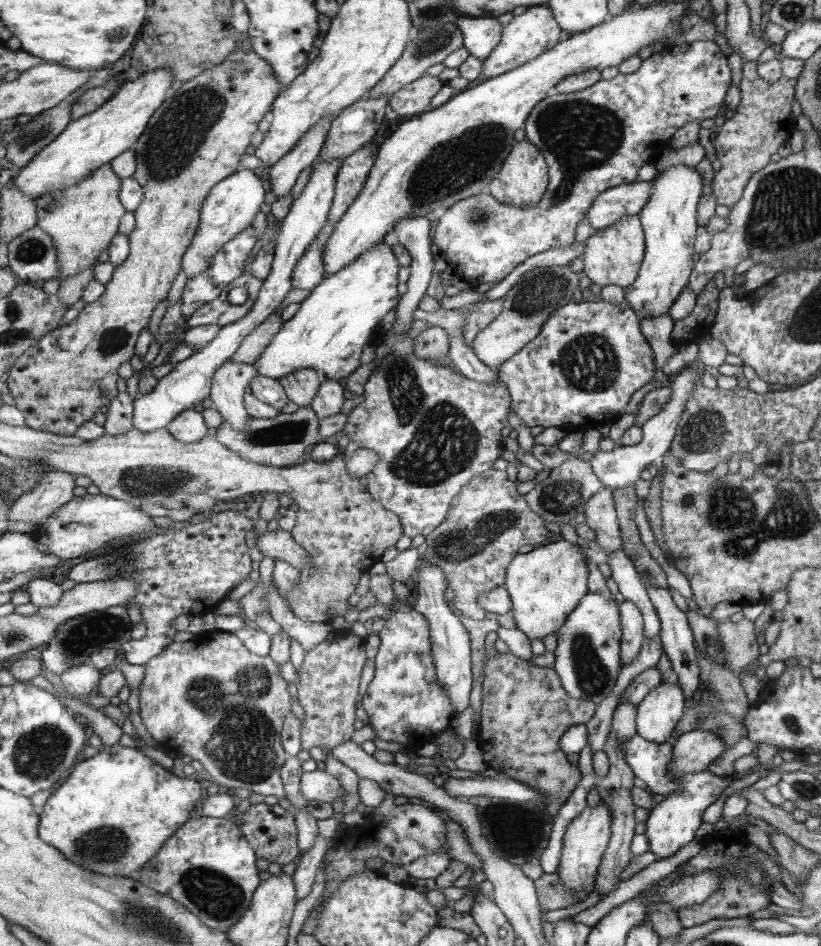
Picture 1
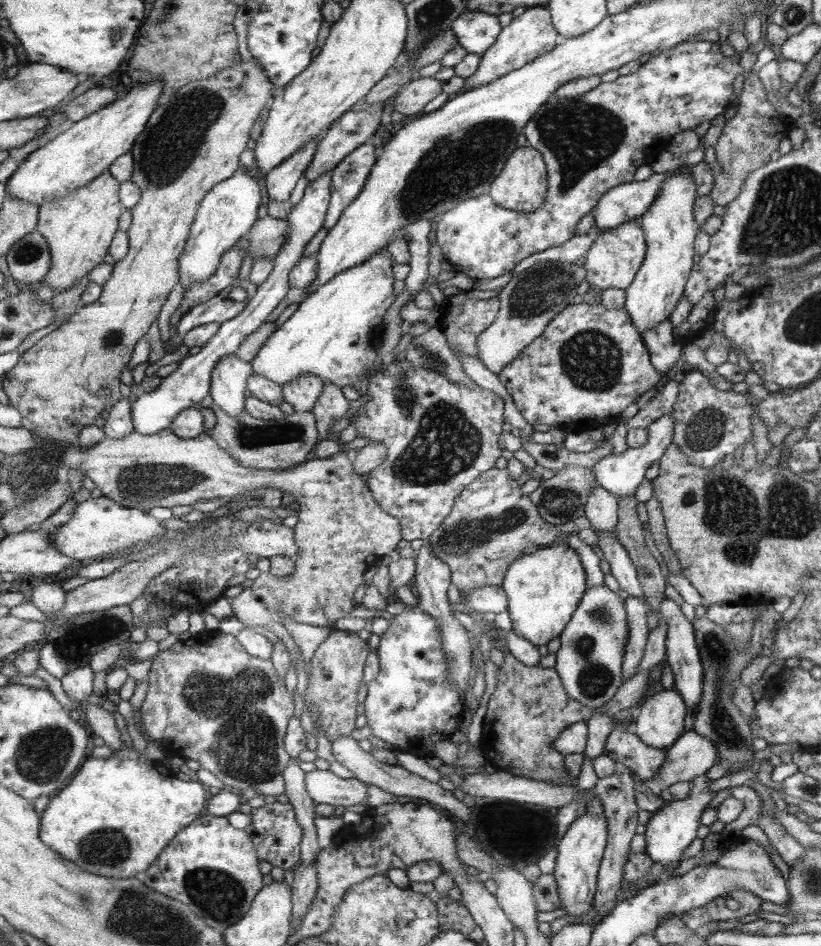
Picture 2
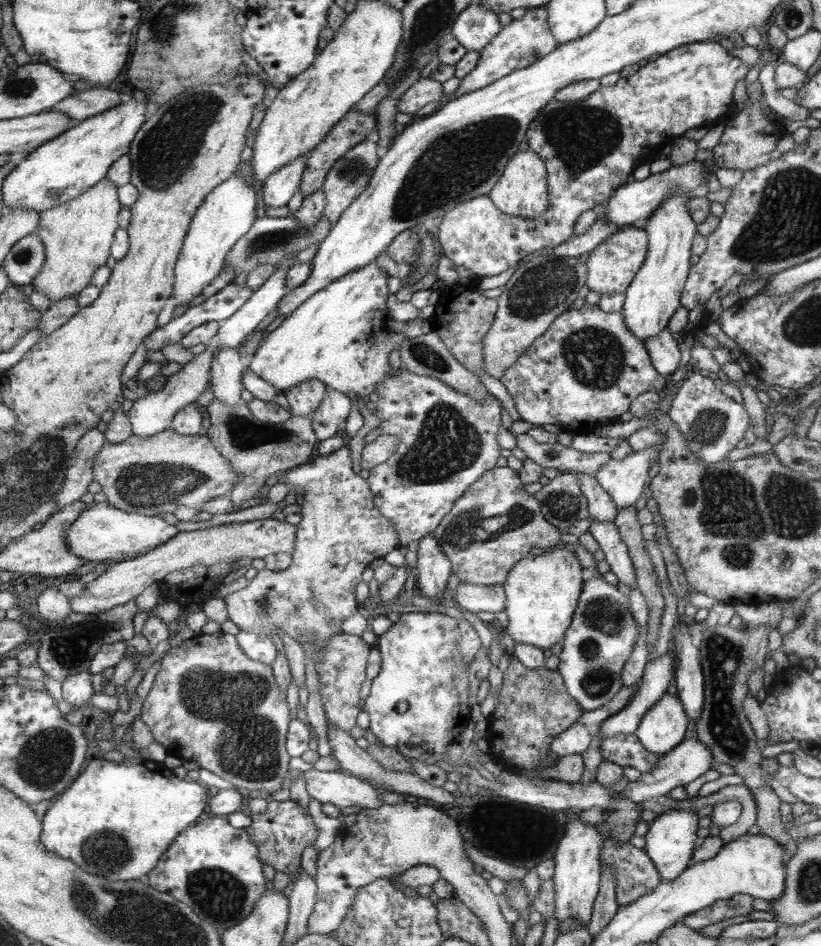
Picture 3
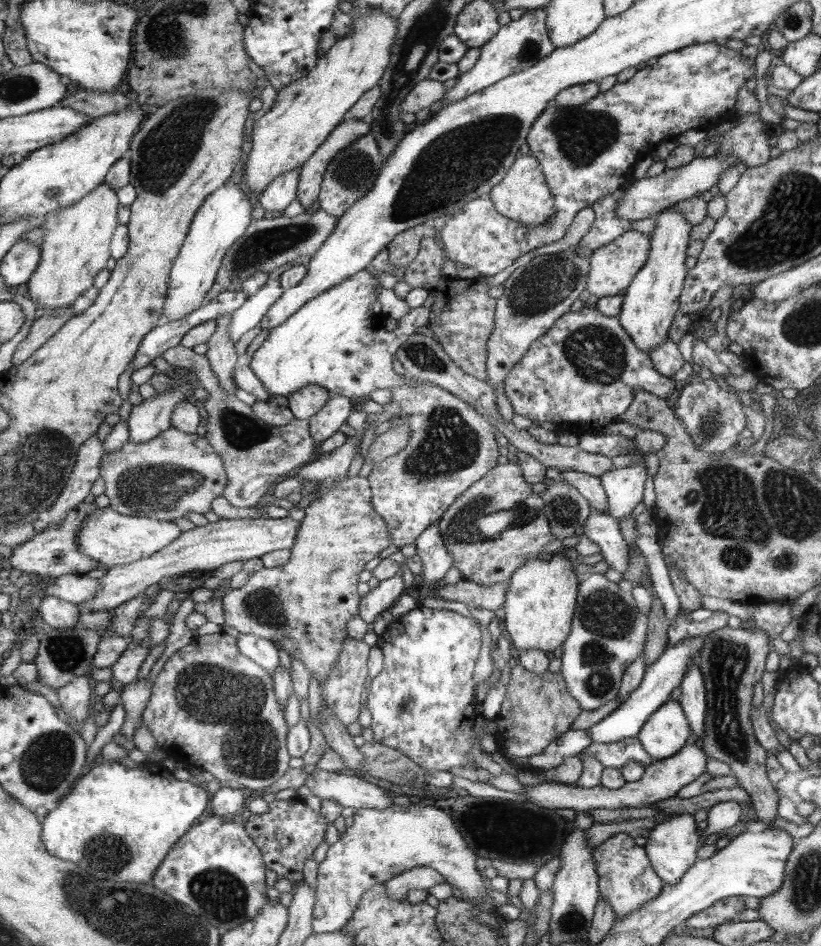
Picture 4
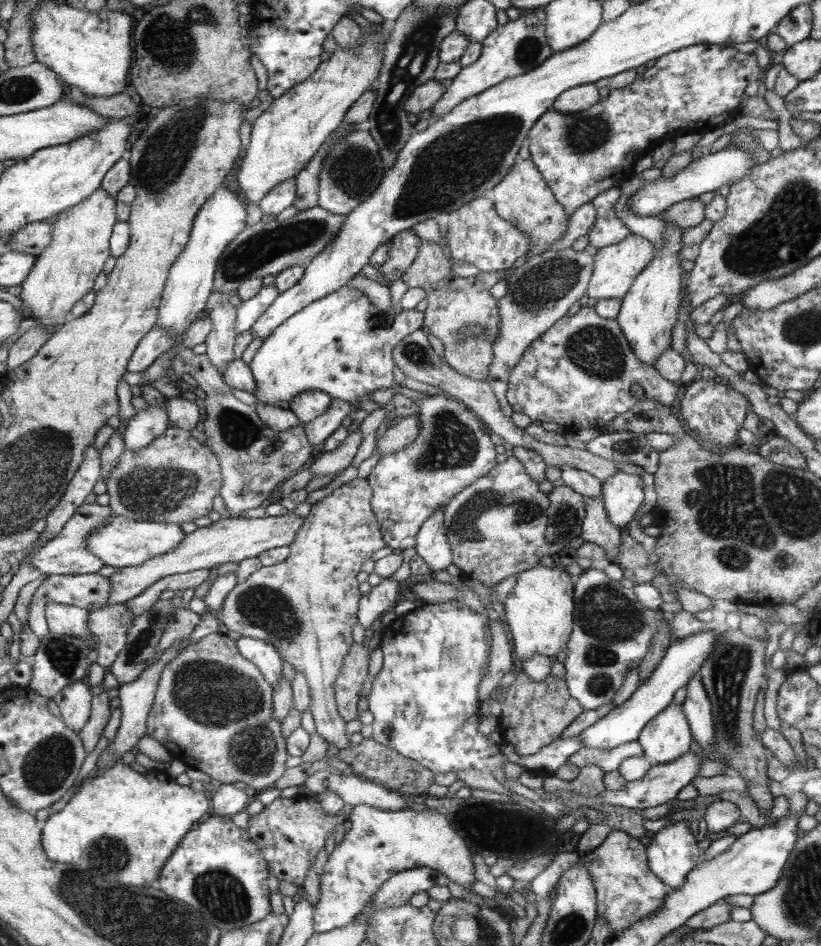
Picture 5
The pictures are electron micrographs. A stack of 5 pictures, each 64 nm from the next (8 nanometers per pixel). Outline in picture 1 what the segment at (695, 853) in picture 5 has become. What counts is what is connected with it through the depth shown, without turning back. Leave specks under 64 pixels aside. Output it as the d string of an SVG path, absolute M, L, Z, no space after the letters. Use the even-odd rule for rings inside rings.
M637 734L628 737L623 740L623 743L619 746L623 750L623 757L626 764L630 766L633 773L646 782L650 787L652 794L666 795L666 799L660 803L654 805L654 808L649 809L648 818L645 820L646 830L645 836L648 838L649 851L656 855L657 860L664 860L664 858L670 858L674 856L682 846L686 846L688 842L692 842L694 836L696 836L696 830L698 826L702 824L702 812L720 797L722 791L726 789L734 780L737 780L737 773L731 775L714 775L708 768L706 770L700 770L698 772L683 772L683 774L673 774L669 770L669 766L672 765L674 758L674 750L671 743L665 742L664 744L657 744L656 742L650 742L649 739L642 738Z

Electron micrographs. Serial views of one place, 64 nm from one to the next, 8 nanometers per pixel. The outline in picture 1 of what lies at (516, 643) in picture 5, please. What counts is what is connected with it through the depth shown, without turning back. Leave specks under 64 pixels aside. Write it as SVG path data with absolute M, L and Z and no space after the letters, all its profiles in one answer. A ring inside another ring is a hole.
M555 537L554 541L546 546L535 547L528 554L518 554L509 565L508 577L504 588L510 596L512 603L512 616L516 628L522 631L530 640L543 639L545 636L554 634L569 619L569 615L580 605L580 602L589 594L586 588L586 580L589 580L590 566L580 546L570 544L563 537Z

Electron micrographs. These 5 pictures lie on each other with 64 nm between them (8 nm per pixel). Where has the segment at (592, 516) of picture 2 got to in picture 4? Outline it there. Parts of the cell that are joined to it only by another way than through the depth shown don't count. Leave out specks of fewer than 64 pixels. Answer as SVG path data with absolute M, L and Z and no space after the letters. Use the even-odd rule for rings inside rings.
M564 471L561 472L561 478L576 488L588 500L592 509L609 514L607 494L600 477L580 471Z

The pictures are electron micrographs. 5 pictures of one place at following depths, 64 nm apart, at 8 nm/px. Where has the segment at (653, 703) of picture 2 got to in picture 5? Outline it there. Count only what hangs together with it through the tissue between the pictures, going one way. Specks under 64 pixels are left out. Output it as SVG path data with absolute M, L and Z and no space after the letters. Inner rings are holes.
M673 704L642 729L637 741L644 749L643 757L654 766L678 760L688 754L692 735L681 706Z

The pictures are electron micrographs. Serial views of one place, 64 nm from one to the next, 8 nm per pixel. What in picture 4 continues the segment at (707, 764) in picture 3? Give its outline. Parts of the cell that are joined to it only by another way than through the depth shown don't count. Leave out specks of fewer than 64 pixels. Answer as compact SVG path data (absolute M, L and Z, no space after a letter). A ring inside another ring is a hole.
M695 741L690 746L685 746L680 753L673 757L658 760L649 764L640 780L628 782L618 789L610 789L605 786L593 786L592 788L580 788L560 782L545 781L538 785L528 786L528 800L536 802L540 806L548 808L572 808L575 811L589 811L595 808L642 808L650 807L655 802L677 796L678 791L686 784L694 782L698 776L706 771L706 757L704 747Z

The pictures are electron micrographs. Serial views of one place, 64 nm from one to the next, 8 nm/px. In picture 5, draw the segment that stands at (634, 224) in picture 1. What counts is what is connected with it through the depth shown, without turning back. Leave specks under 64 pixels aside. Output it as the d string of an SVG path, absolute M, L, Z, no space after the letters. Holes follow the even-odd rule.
M634 232L610 246L599 248L596 256L596 264L593 268L592 283L588 288L588 296L591 303L608 298L621 299L628 296L629 289L632 288L633 282L637 276L653 261L656 256L656 248L649 239Z

